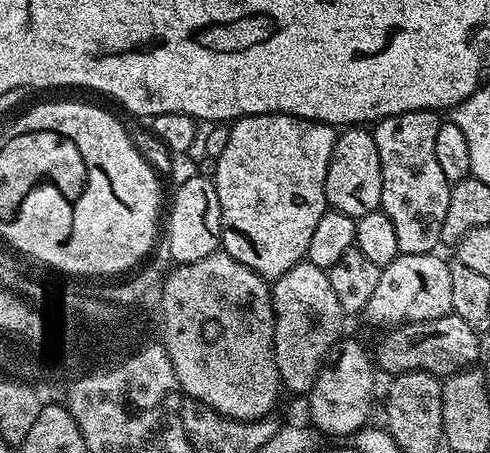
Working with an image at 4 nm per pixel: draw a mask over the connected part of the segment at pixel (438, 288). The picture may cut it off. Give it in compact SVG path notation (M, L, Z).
M438 252L425 255L400 253L397 259L393 259L393 263L383 266L381 280L377 282L373 296L362 311L362 316L367 317L368 323L394 327L448 316L453 303L449 264L439 256Z

